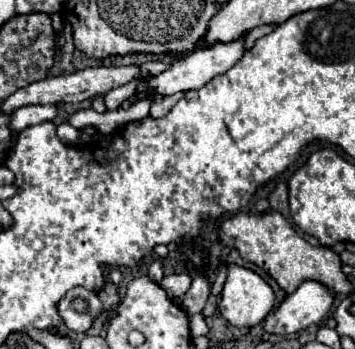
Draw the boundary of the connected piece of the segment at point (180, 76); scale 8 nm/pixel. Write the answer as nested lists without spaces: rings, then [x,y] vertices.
[[[239,37],[235,41],[229,41],[229,43],[217,41],[217,43],[209,45],[209,47],[201,47],[201,49],[195,49],[193,53],[187,53],[185,57],[179,57],[167,71],[163,71],[161,75],[149,79],[149,85],[155,87],[155,93],[161,93],[161,95],[173,95],[177,91],[201,89],[213,77],[217,77],[217,75],[225,73],[227,69],[231,69],[243,55],[245,55],[245,41],[243,41],[243,37]]]

